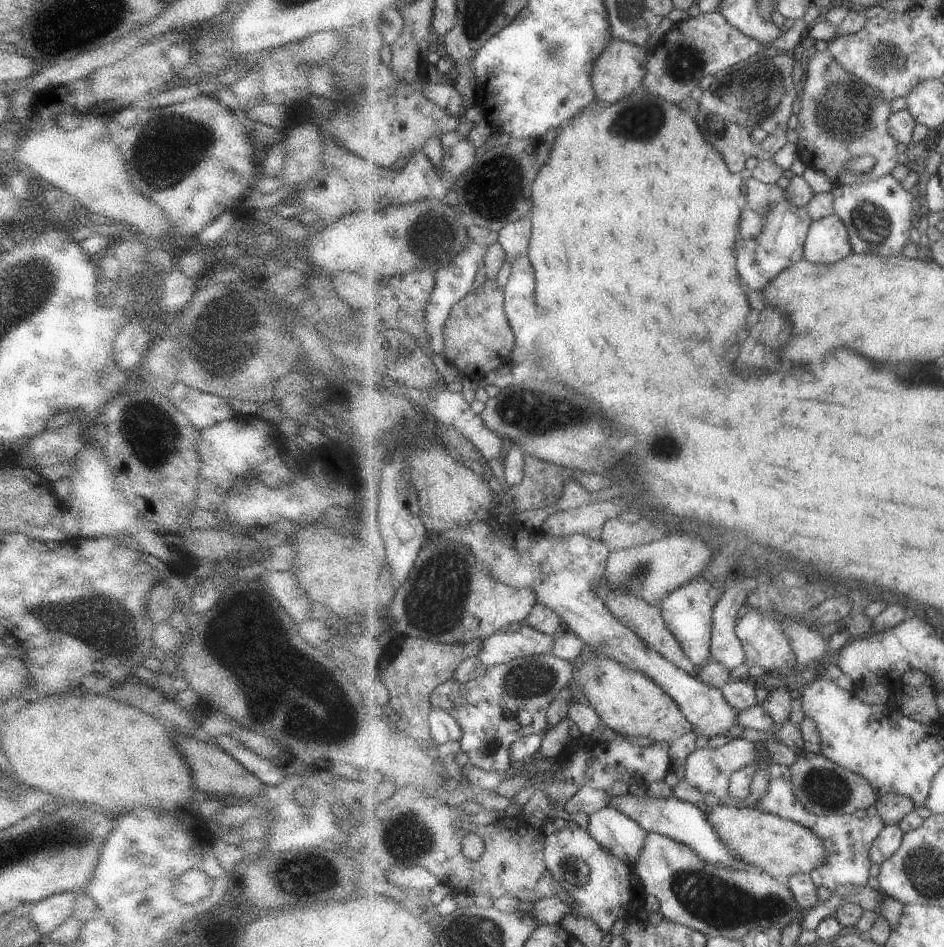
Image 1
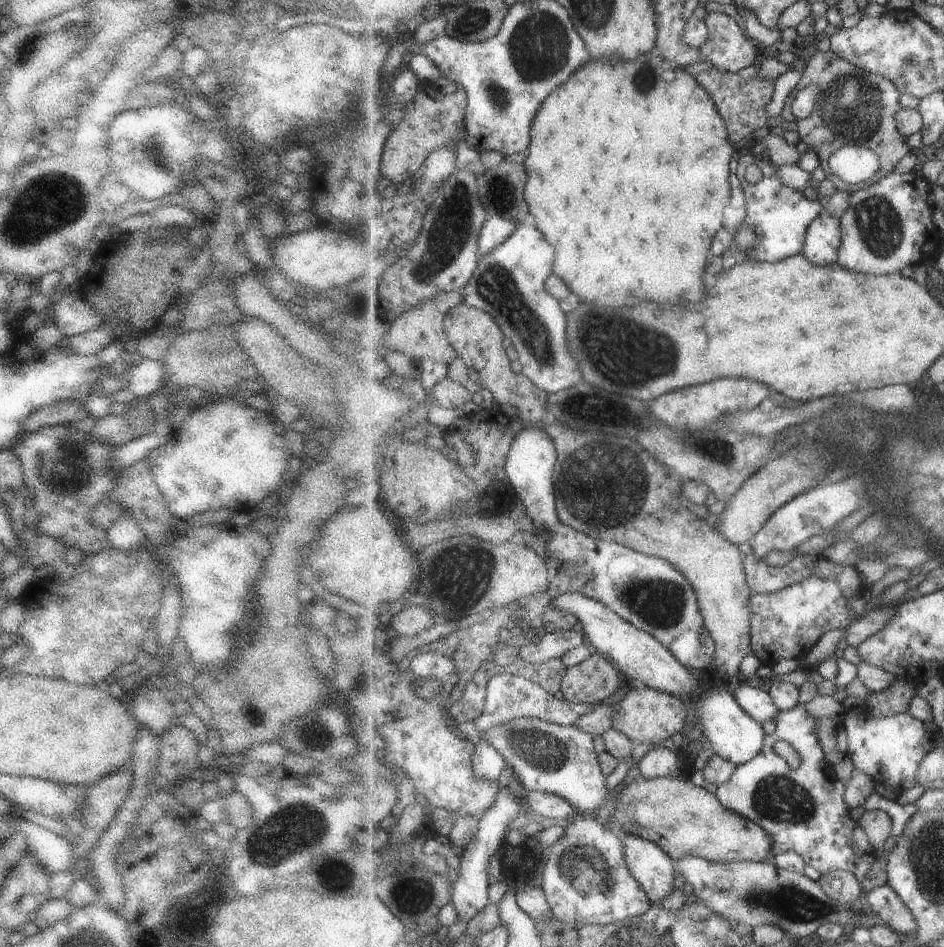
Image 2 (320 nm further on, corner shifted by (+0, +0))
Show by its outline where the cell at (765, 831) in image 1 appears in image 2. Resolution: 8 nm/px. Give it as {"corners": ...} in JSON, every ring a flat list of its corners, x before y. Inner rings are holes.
{"corners":[[683,774,652,779,641,776,629,782,623,780,615,790,615,798,610,814,605,814,606,817,602,819,605,824,612,825,619,834,643,837,658,844,676,862,689,855,715,862,766,861,773,851,773,838,766,829,754,820,728,809,717,793,711,794,704,786,695,786]]}

